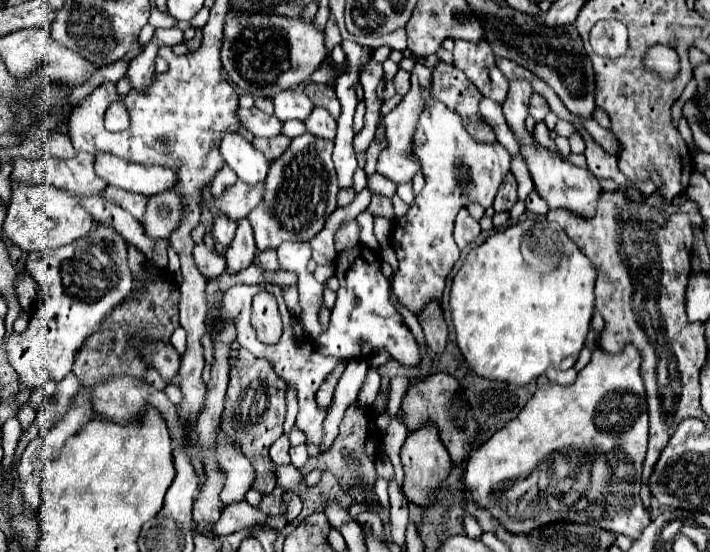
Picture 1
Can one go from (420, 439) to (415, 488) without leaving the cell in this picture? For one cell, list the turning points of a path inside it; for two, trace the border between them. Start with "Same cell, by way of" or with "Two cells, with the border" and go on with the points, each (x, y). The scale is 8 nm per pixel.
Same cell, by way of (414, 464)

